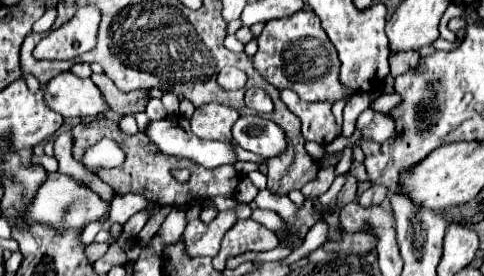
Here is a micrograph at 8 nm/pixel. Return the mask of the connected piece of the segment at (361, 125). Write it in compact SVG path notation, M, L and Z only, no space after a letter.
M368 107L356 119L356 129L362 133L362 137L366 135L366 139L372 139L376 143L384 143L386 139L396 135L396 121L392 119L392 115L380 113L380 111L374 111Z

